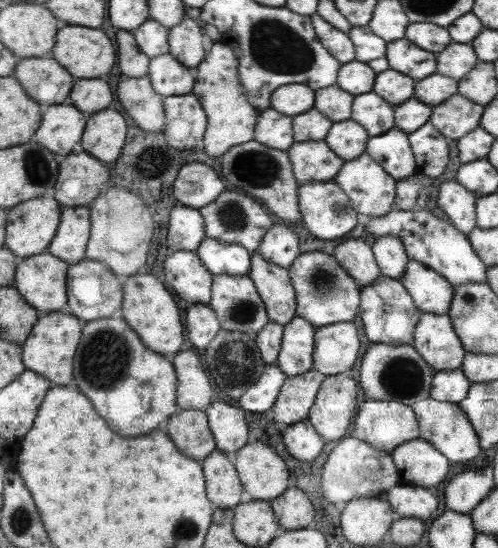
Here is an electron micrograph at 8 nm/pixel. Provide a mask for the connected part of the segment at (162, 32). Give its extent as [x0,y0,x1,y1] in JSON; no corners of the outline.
[132,18,169,59]

